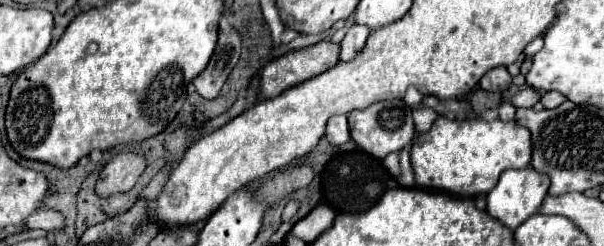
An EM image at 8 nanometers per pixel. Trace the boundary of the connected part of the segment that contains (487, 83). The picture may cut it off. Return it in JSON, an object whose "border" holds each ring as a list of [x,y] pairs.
{"border":[[[496,67],[496,69],[490,69],[482,79],[480,79],[480,87],[484,91],[500,91],[504,93],[512,83],[512,77],[510,73],[506,71],[506,67]]]}

